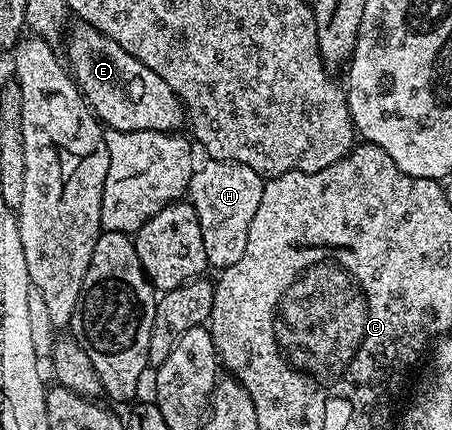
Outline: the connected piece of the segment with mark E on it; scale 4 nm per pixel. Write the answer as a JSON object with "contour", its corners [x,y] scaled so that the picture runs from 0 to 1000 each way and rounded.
{"contour":[[[188,53],[157,56],[153,77],[144,133],[153,167],[199,256],[235,300],[383,309],[414,288],[412,256],[381,202],[372,202],[345,165],[327,165],[319,147],[283,128],[265,100],[239,91],[219,67]]]}

